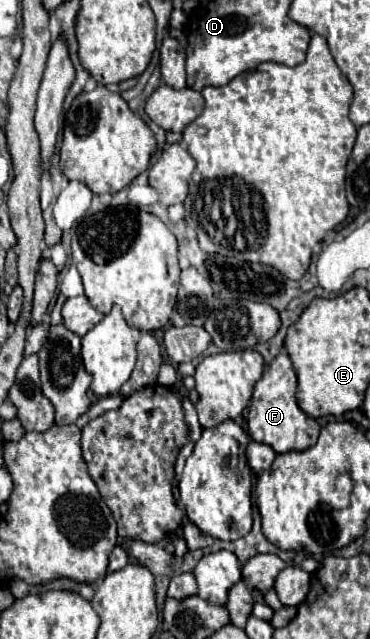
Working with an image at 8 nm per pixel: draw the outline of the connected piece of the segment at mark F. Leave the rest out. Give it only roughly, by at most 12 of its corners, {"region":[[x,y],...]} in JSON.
{"region":[[279,354],[255,384],[247,432],[277,454],[317,442]]}

